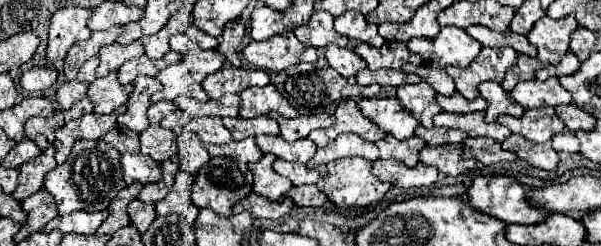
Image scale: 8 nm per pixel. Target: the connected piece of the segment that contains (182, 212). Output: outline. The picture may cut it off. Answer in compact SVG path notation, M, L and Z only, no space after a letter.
M180 169L176 173L176 177L174 177L172 191L162 201L156 203L156 213L162 215L162 217L166 217L170 213L176 213L176 215L180 215L184 221L188 221L194 227L200 209L194 205L194 201L190 197L192 183L194 183L192 175L188 175L186 171Z

